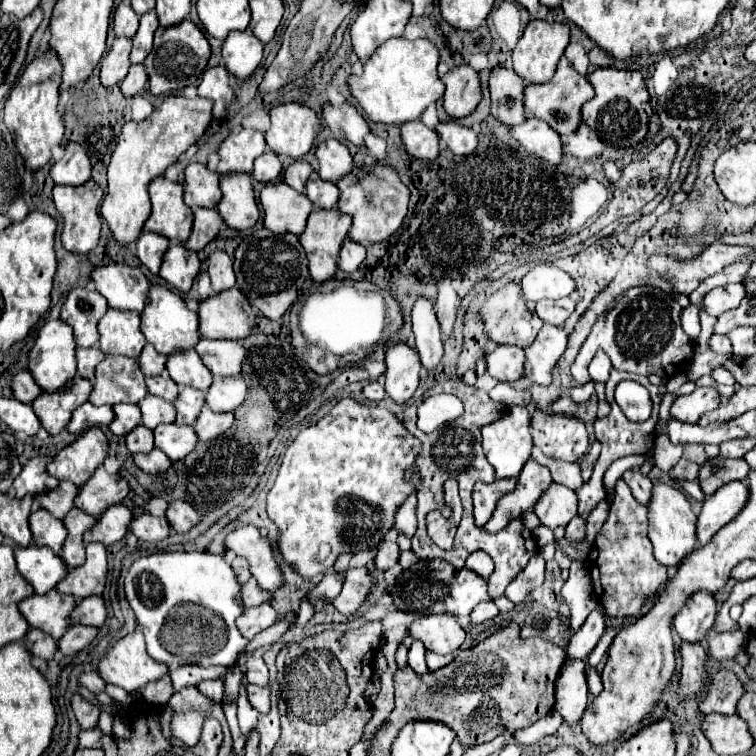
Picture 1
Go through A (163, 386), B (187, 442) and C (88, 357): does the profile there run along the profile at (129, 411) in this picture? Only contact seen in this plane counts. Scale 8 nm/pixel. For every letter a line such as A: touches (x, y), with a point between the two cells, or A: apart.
A: apart
B: apart
C: apart

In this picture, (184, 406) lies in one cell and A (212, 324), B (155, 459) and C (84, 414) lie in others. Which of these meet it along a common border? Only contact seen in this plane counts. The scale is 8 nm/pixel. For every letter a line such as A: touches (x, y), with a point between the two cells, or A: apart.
A: apart
B: apart
C: apart

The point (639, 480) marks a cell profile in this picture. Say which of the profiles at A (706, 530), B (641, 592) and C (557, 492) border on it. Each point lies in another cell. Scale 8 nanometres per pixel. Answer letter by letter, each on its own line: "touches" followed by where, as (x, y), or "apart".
A: apart
B: touches (632, 494)
C: apart

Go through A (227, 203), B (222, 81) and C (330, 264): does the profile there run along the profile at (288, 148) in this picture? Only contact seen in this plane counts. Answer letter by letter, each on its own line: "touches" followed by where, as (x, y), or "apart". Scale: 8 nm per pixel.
A: apart
B: apart
C: apart

